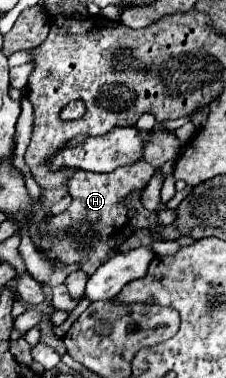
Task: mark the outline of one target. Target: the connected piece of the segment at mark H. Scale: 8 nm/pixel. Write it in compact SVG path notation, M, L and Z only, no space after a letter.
M140 160L136 164L116 168L108 174L92 174L92 172L76 172L68 180L68 194L72 196L72 204L66 212L50 216L44 226L40 226L40 242L46 258L60 260L62 264L78 264L86 276L92 276L98 266L102 266L110 258L110 244L108 240L118 234L124 224L128 224L128 208L126 198L142 190L152 174L156 172L154 166Z

